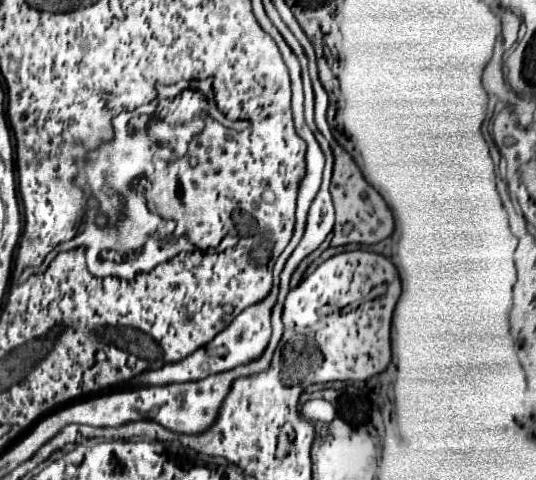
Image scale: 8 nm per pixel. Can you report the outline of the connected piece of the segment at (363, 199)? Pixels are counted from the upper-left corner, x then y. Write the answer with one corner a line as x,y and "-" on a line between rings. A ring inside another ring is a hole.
335,158
333,178
331,178
331,198
335,206
335,226
331,247
346,246
351,243
359,245
372,245
381,242
393,232
393,216
387,210
385,200
375,192
373,186
365,182
353,158

